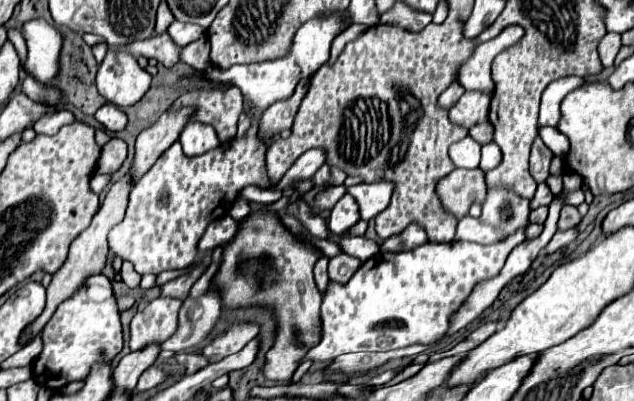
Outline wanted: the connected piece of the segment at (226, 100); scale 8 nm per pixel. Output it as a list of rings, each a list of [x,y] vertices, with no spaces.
[[[228,89],[228,91],[186,91],[182,93],[168,111],[180,111],[182,107],[190,107],[192,109],[192,117],[190,121],[200,121],[200,123],[208,123],[216,129],[218,139],[230,141],[234,139],[236,133],[236,123],[240,117],[240,89]]]

